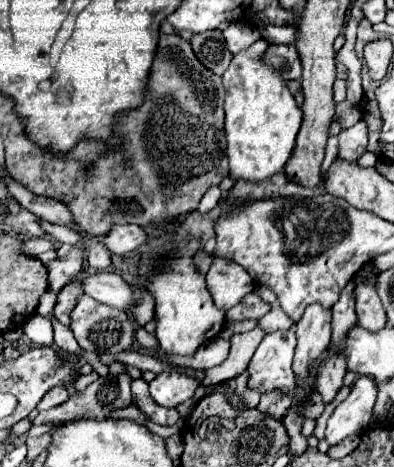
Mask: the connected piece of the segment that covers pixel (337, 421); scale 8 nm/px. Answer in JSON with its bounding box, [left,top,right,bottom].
[325,376,377,448]

